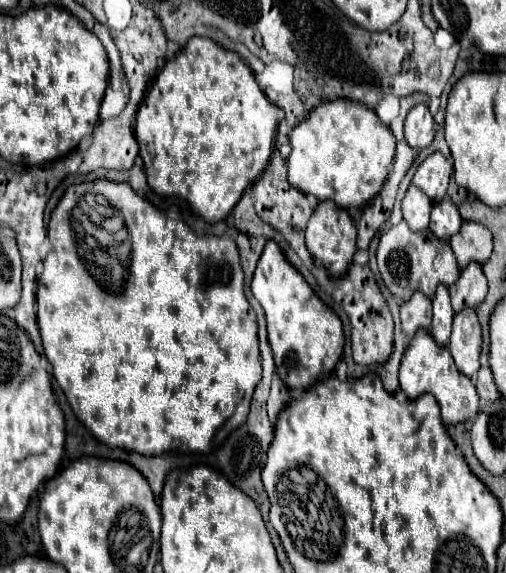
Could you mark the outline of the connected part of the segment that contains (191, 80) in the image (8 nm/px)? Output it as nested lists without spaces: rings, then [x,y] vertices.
[[[191,38],[187,48],[169,60],[155,76],[145,102],[141,102],[137,110],[135,138],[151,190],[161,196],[182,198],[207,222],[223,220],[239,202],[241,192],[265,170],[281,118],[283,112],[267,100],[237,52],[225,50],[211,38]]]

